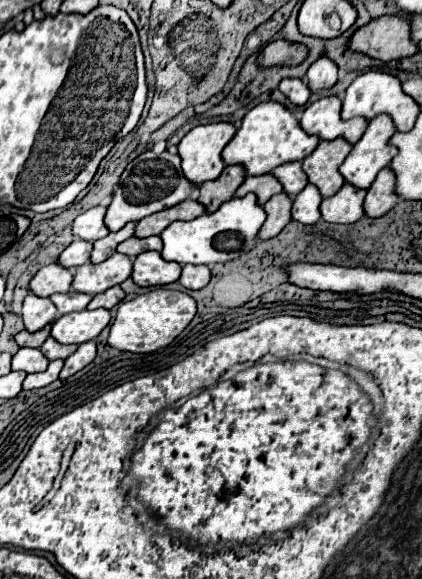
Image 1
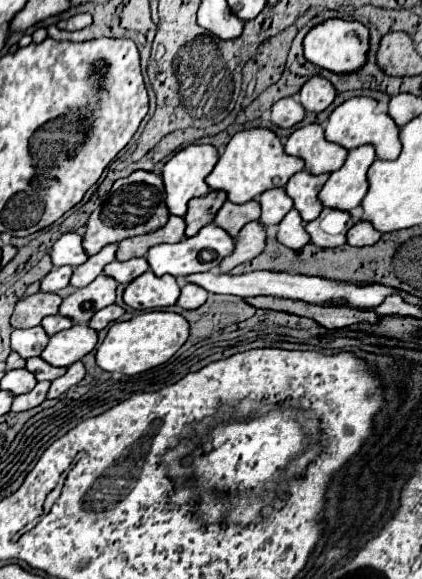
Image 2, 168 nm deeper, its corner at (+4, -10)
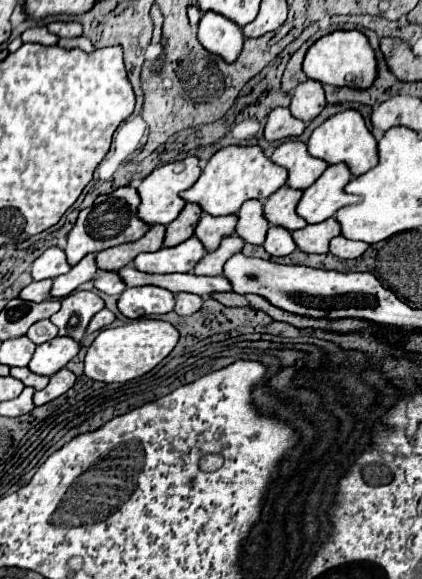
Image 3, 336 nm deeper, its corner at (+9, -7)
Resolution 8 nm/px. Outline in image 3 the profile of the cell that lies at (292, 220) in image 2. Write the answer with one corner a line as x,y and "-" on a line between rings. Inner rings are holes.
271,226
263,246
271,256
287,256
295,250
295,240
293,240
291,232
287,232
287,228

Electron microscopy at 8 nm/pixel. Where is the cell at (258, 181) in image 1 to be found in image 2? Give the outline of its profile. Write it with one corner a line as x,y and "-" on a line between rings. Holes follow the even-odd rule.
256,201
244,203
244,205
224,203
224,205
220,207
220,211
216,213
216,217
214,217
212,223
218,225
218,227
222,227
228,235
236,237
238,231
240,231
246,223
250,223
250,221
254,221
254,219
258,219
258,217
260,217
260,205
258,205

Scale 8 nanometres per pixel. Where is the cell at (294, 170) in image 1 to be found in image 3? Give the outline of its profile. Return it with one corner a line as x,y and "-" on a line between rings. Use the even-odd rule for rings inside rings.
247,200
241,210
237,212
237,236
241,236
249,244
263,244
265,234
269,230
267,220
263,220
263,202
261,200

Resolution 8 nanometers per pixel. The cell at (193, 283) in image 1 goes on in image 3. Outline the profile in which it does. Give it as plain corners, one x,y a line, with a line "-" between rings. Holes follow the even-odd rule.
179,292
175,294
175,312
181,316
189,316
201,308
201,302
201,296
195,296
191,292

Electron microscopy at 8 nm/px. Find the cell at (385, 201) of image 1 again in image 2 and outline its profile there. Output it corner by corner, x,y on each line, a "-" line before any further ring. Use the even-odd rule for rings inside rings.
356,223
348,235
346,235
346,243
352,245
352,247
368,247
368,245
374,245
380,241
380,233
378,231
372,231
372,227
368,227
368,223

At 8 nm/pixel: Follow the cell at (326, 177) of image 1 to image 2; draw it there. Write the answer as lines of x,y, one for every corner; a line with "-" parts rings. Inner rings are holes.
300,171
288,179
284,191
294,201
294,209
300,213
304,223
314,221
320,215
322,207
316,195
326,179
328,175
308,175
308,171

